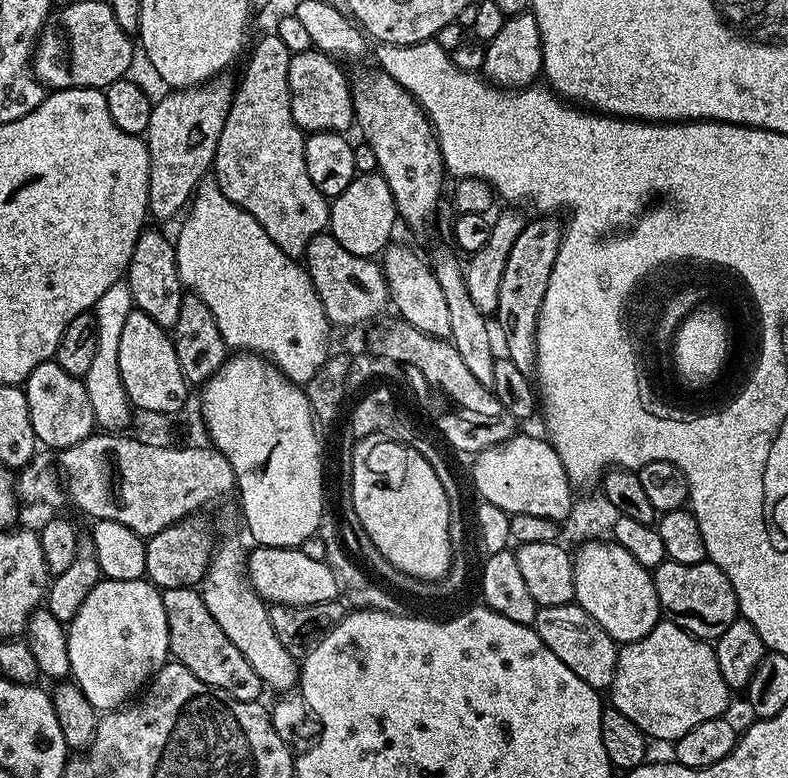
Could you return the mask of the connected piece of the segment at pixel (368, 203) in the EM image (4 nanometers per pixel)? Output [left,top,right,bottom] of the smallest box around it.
[327,171,398,258]

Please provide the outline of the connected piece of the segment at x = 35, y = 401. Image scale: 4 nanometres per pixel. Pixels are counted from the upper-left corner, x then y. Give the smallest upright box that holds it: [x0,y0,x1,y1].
[22,359,97,449]

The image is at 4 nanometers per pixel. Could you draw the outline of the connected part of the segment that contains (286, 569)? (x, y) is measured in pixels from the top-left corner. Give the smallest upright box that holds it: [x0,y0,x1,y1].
[246,546,341,605]

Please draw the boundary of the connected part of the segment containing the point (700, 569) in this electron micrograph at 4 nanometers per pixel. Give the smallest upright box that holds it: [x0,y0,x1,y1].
[652,559,740,641]

